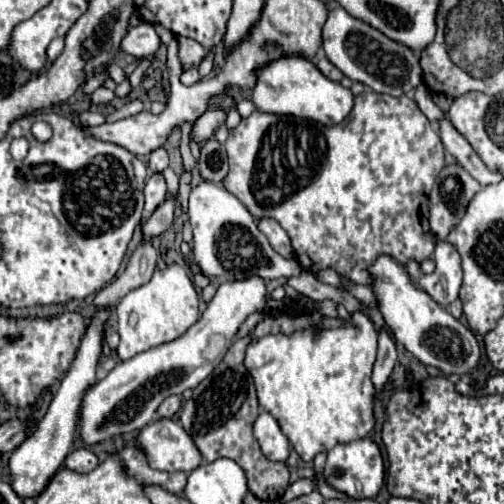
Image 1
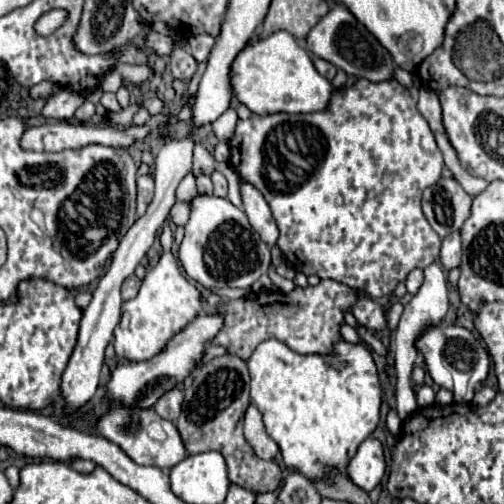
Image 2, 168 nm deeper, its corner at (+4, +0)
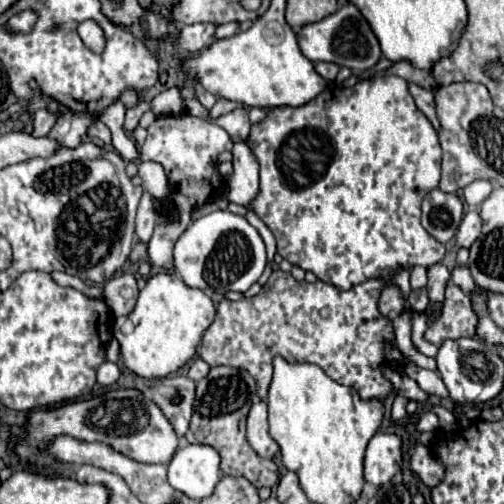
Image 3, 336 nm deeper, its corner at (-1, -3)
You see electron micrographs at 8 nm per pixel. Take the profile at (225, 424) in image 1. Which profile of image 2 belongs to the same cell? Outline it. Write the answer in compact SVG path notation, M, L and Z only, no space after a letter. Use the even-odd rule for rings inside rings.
M234 355L214 357L194 377L192 385L184 389L182 415L178 419L178 431L184 447L190 455L202 451L220 451L226 459L228 479L252 493L274 491L282 481L282 471L276 461L264 461L256 457L252 447L246 443L242 433L242 419L250 403L250 375L246 361Z

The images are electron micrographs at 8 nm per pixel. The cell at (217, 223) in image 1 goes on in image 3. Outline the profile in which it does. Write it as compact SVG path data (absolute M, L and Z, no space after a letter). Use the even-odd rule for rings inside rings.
M229 210L211 212L189 224L177 240L173 256L175 270L187 286L217 294L225 294L229 290L245 292L259 280L267 266L265 244L259 232L245 220L245 216L233 214Z

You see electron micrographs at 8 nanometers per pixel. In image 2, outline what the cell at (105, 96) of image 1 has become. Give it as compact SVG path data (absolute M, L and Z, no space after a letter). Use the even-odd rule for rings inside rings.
M86 99L86 101L76 109L74 121L76 121L76 125L78 125L78 123L86 123L86 121L90 121L92 115L94 115L94 103Z

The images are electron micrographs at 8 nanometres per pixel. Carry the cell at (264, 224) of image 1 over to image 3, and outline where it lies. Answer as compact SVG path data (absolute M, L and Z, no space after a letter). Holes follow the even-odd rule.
M247 142L233 146L233 168L233 178L227 180L227 198L235 204L249 206L259 194L259 168Z

